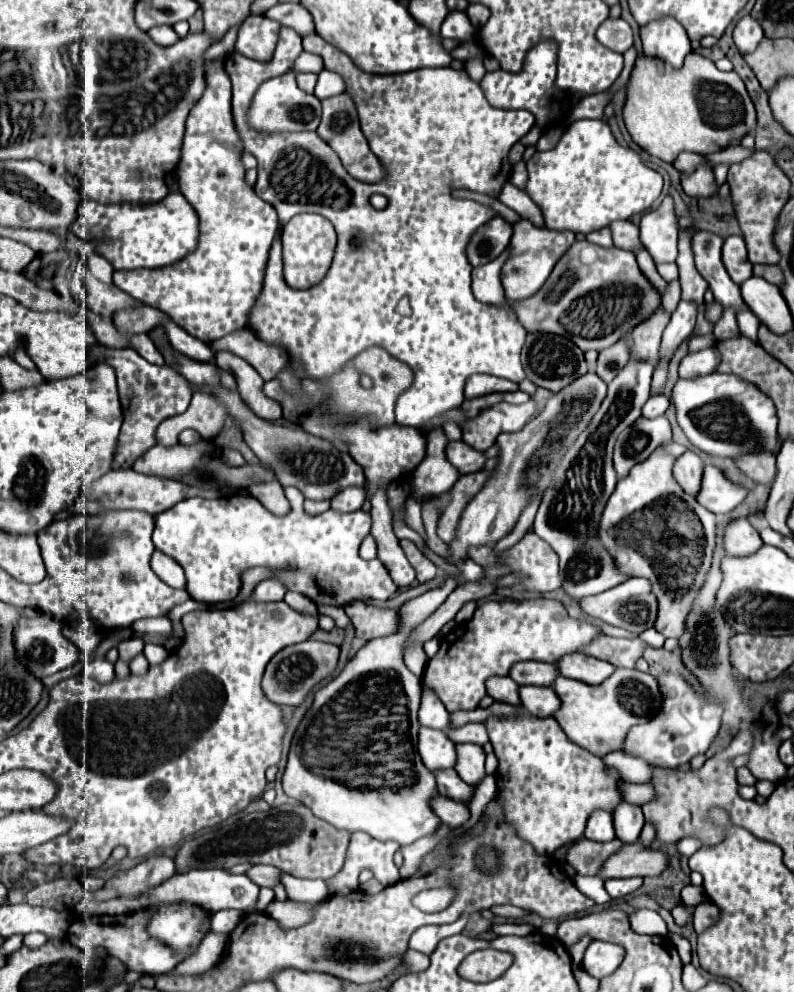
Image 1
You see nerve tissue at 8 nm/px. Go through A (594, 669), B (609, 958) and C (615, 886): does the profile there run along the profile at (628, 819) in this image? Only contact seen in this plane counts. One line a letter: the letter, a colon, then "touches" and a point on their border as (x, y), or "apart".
A: apart
B: apart
C: apart

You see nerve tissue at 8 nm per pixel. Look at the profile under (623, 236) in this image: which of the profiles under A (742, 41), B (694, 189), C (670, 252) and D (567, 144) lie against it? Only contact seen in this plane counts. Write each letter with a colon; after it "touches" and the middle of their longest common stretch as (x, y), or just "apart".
A: apart
B: apart
C: touches (639, 238)
D: touches (618, 220)

